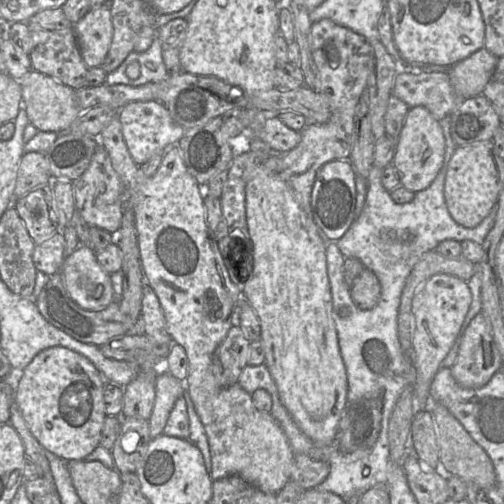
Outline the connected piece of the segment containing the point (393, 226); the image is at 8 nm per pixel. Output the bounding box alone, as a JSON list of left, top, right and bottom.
[336,116,498,262]

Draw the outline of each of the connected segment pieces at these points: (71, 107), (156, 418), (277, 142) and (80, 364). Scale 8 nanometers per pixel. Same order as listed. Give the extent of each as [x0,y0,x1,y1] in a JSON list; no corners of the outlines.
[[19,69,86,133],[148,371,183,439],[257,114,301,152],[14,347,106,461]]

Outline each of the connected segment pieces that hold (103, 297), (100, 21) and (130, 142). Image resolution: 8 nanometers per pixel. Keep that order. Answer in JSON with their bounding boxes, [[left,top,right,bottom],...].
[[61,244,117,310],[73,4,113,68],[118,100,186,166]]

